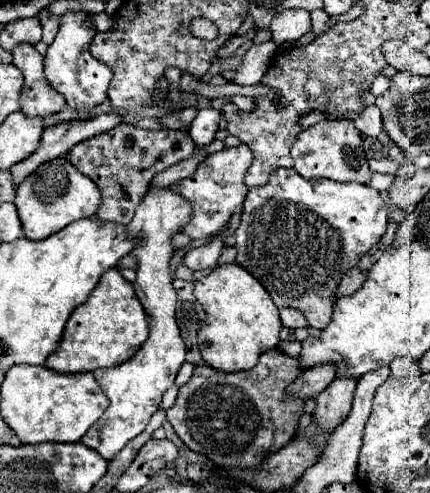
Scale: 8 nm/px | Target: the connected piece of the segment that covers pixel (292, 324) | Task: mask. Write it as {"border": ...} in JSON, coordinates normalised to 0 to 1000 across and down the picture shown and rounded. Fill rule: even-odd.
{"border":[[[651,627],[651,647],[656,659],[670,667],[688,667],[688,663],[716,663],[716,651],[707,647],[707,639],[693,627]]]}

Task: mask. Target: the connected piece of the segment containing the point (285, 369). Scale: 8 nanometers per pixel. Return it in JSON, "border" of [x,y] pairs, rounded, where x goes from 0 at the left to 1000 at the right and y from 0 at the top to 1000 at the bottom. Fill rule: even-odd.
{"border":[[[647,708],[605,720],[595,744],[581,753],[521,757],[479,736],[456,740],[451,761],[419,785],[409,817],[386,834],[386,846],[433,907],[470,919],[498,943],[591,951],[623,931],[642,911],[637,903],[660,903],[688,882],[712,813],[674,801],[670,785],[698,757],[698,736]]]}

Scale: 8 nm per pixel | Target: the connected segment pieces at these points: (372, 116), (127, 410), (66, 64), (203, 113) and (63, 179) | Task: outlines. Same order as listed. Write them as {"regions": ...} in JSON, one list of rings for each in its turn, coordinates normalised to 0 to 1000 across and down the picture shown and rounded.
{"regions":[[[[860,213],[851,217],[847,233],[828,233],[823,241],[828,258],[847,270],[847,274],[884,274],[893,266],[893,249],[888,249],[888,237],[884,237],[884,221],[874,213]]],[[[358,383],[340,391],[326,420],[316,424],[312,444],[293,456],[293,477],[316,485],[316,501],[307,505],[307,521],[316,521],[316,570],[312,586],[344,635],[349,684],[321,708],[321,716],[288,732],[284,740],[251,748],[219,748],[223,777],[237,785],[256,822],[242,842],[200,874],[191,899],[219,915],[228,915],[247,935],[260,935],[270,919],[316,882],[335,874],[344,850],[377,817],[377,797],[405,781],[405,765],[428,736],[428,692],[419,684],[419,667],[409,659],[409,590],[400,582],[405,558],[391,546],[391,529],[405,513],[395,497],[395,481],[414,473],[428,452],[442,444],[442,412],[428,400],[414,400],[395,383]]],[[[153,26],[140,34],[135,71],[121,95],[112,95],[102,116],[102,152],[121,172],[121,181],[149,193],[163,221],[209,225],[247,205],[247,185],[260,160],[260,144],[256,136],[223,124],[205,103],[205,91],[219,71],[223,63],[214,63],[200,26]]],[[[484,217],[484,221],[465,221],[456,241],[447,245],[442,254],[442,274],[456,290],[456,298],[470,298],[470,294],[484,294],[502,266],[507,266],[507,245],[516,237],[516,225],[498,221],[498,217]]],[[[130,318],[112,331],[98,331],[74,355],[65,355],[47,371],[47,379],[37,383],[33,416],[42,424],[56,477],[65,485],[88,489],[135,473],[140,465],[181,444],[219,440],[233,416],[233,383],[205,355],[186,351],[153,318]]]]}

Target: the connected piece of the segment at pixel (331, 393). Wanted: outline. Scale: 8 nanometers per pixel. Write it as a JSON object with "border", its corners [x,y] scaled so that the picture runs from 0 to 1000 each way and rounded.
{"border":[[[791,765],[777,769],[740,805],[740,826],[730,834],[735,854],[753,866],[753,874],[772,874],[781,870],[781,862],[791,862],[814,826],[819,826],[819,801],[828,789],[833,769],[828,765]]]}

